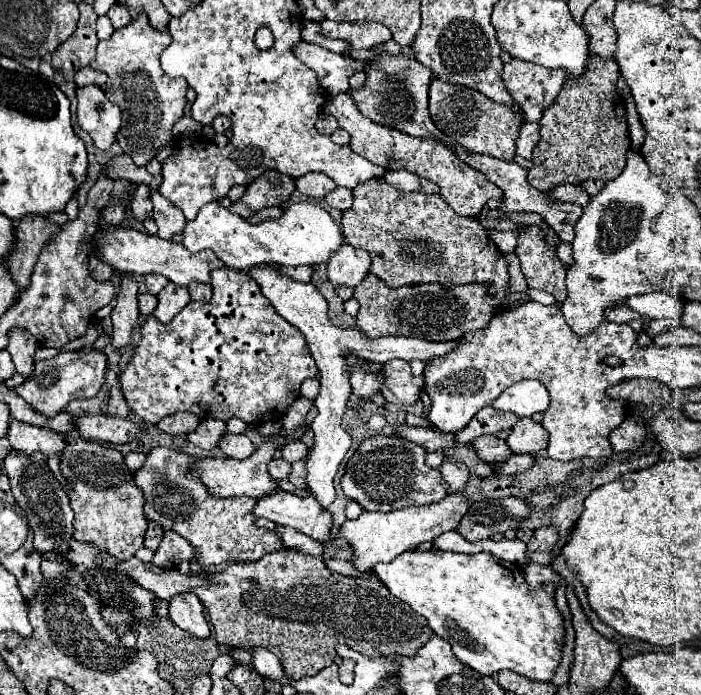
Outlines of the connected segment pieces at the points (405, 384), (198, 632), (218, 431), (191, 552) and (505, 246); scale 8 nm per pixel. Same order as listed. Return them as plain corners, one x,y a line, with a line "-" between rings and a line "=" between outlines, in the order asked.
391,360
383,364
383,396
391,404
407,406
417,400
419,388
413,384
413,374
409,362
=
179,594
169,600
169,618
197,638
209,638
211,628
203,616
203,604
195,594
=
207,418
207,420
203,420
203,422
197,426
195,432
189,434
189,440
191,440
195,446
203,448
203,450
211,450
211,448
215,448
215,446
219,444
219,438
221,438
223,432
225,432
225,422
223,422
223,420
=
165,530
165,536
151,560
159,568
177,568
181,562
197,562
197,550
187,542
181,534
175,534
175,530
=
487,230
487,234
491,236
491,240
497,244
497,248
503,254
513,254
513,250
517,246
517,234
515,232
493,232
493,230

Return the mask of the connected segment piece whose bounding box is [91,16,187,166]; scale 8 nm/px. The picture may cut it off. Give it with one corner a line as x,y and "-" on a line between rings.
139,16
129,26
115,30
109,40
99,42
97,60
91,64
95,70
103,70
109,76
105,84
109,88
105,94
121,108
123,116
117,142
137,166
145,166
155,158
163,144
173,140
171,128
183,116
183,108
187,104
187,82
183,78
169,78
159,66
159,54
169,44
171,34
167,30
159,32
151,28
147,16

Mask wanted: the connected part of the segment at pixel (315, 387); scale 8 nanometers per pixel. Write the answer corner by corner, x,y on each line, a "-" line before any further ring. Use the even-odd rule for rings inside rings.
309,378
307,382
303,382
301,396
309,398
309,400
315,400
317,398
317,392
319,392
319,378

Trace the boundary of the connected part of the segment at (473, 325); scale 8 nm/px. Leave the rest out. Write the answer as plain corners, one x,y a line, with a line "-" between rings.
367,274
367,278
355,288
353,298
357,298
361,306
355,318
357,328
369,338
415,336
431,338
431,342
459,340
463,334
487,326
487,322
497,312
497,302
487,294
487,288
483,284
453,288
445,288
439,284
417,284
389,288
375,274

